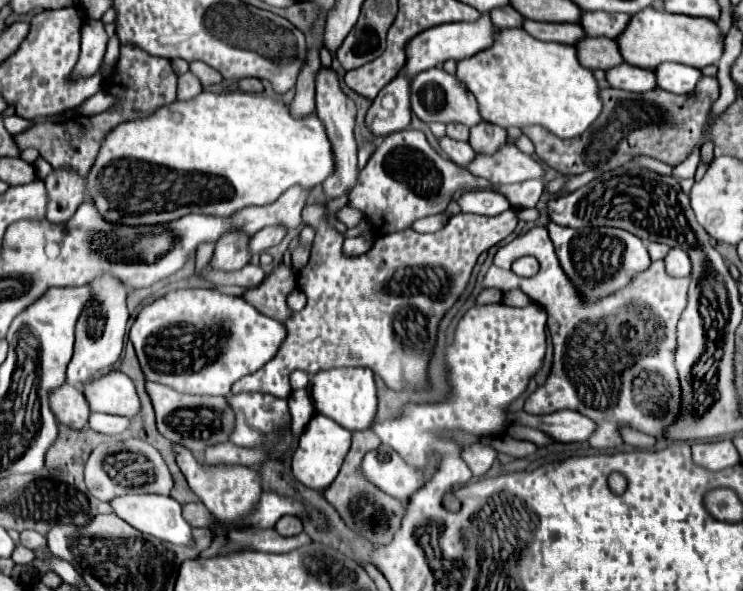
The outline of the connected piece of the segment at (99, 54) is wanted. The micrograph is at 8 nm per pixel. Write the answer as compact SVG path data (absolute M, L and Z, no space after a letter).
M92 19L86 21L82 27L82 53L70 75L70 81L92 77L100 69L106 53L106 43L108 35L104 31L104 23Z

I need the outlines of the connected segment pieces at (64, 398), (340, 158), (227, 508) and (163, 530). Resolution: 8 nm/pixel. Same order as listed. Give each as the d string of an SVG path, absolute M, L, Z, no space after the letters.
M68 383L50 391L50 409L62 425L68 425L74 429L82 429L88 425L90 407L82 391Z
M322 67L318 71L316 79L316 115L322 121L326 135L332 143L332 155L334 155L334 171L330 179L324 181L324 193L326 199L336 199L342 193L348 193L356 179L358 179L358 167L356 167L356 139L354 139L354 121L356 121L356 105L352 99L348 99L338 83L338 75L332 69Z
M172 443L172 451L190 489L200 497L200 501L208 507L208 511L216 519L234 523L238 519L246 519L250 511L256 509L258 499L262 495L262 475L258 469L250 469L246 465L222 465L222 463L218 467L216 465L206 467L204 461L198 461L190 449L178 443Z
M142 493L142 495L120 495L114 497L110 501L114 513L124 519L126 523L130 523L134 529L154 535L162 541L174 543L174 545L190 545L192 543L192 527L186 523L186 519L180 513L180 503L174 501L172 497L166 495L150 495L150 493Z

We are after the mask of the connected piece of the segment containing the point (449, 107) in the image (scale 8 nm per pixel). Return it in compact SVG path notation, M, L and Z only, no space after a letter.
M440 67L422 71L416 77L412 77L412 81L410 81L410 103L412 103L412 111L424 123L430 123L430 121L440 121L440 123L458 121L458 123L464 123L464 125L472 127L472 125L482 121L474 95L454 75L446 73Z

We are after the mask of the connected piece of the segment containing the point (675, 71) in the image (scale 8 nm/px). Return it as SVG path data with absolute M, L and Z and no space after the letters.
M662 63L654 69L656 75L656 85L664 91L670 93L692 93L698 79L702 77L702 73L696 67L686 67L686 65L678 65L678 63Z

